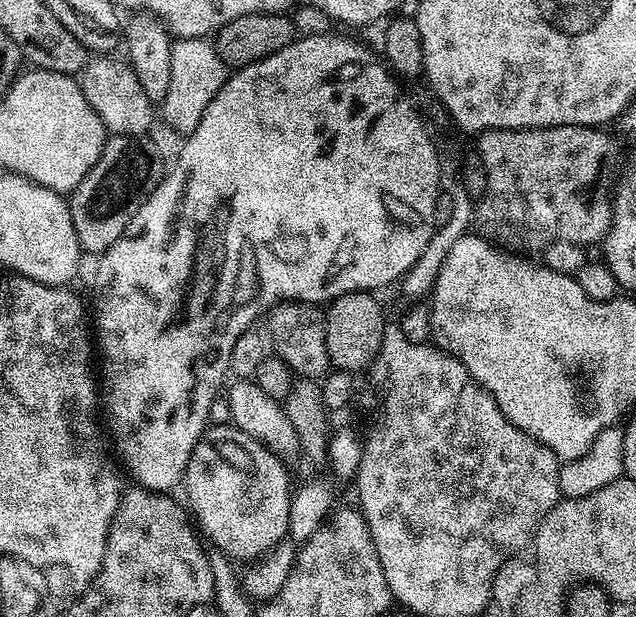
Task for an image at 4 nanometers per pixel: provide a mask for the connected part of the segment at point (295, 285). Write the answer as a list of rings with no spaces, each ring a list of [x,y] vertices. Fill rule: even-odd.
[[[320,30],[312,34],[316,36],[301,35],[282,50],[253,64],[237,67],[229,75],[222,90],[218,90],[210,106],[206,106],[202,122],[198,122],[194,131],[187,133],[182,154],[178,154],[160,185],[153,190],[150,198],[146,198],[138,214],[130,218],[130,226],[122,230],[118,242],[111,244],[108,251],[97,259],[100,261],[96,264],[94,344],[98,349],[98,392],[102,397],[103,411],[104,408],[108,411],[108,428],[112,431],[113,442],[116,443],[115,455],[118,460],[120,455],[119,463],[122,468],[124,463],[125,468],[123,471],[128,471],[136,479],[133,481],[139,487],[147,488],[149,492],[171,493],[171,488],[184,476],[184,488],[188,491],[186,504],[194,517],[195,527],[209,545],[212,543],[211,547],[215,551],[224,552],[236,562],[259,561],[261,556],[267,556],[273,546],[288,536],[294,488],[293,485],[288,485],[285,461],[254,438],[250,438],[241,428],[209,427],[208,411],[221,395],[224,376],[229,375],[228,363],[234,350],[234,342],[238,342],[238,338],[242,338],[242,334],[255,325],[252,323],[261,319],[256,312],[256,304],[264,304],[269,310],[285,302],[324,306],[347,292],[366,292],[384,288],[387,284],[395,285],[414,266],[430,242],[434,225],[437,223],[436,199],[442,195],[442,156],[436,153],[436,144],[428,133],[429,125],[425,117],[416,113],[415,106],[404,97],[403,90],[399,88],[401,85],[377,53],[375,56],[366,45],[359,44],[348,36],[339,36],[336,32],[328,31]],[[188,304],[248,304],[248,312],[220,312],[220,316],[212,320],[212,340],[220,336],[220,344],[204,344],[204,324],[200,324],[196,332],[188,332],[188,316],[191,315]]]

